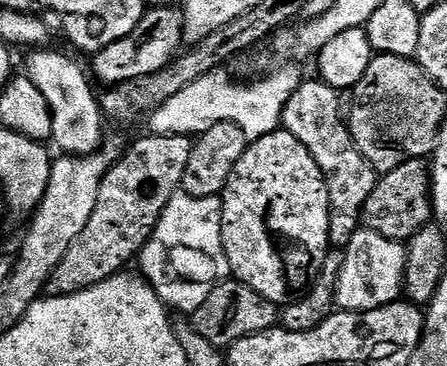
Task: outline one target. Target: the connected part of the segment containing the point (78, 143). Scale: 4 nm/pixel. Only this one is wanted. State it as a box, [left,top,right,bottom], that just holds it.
[27,48,103,156]

